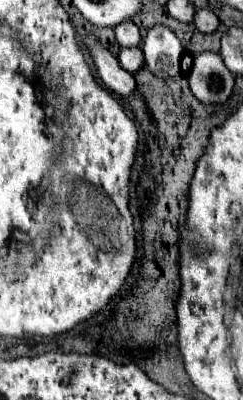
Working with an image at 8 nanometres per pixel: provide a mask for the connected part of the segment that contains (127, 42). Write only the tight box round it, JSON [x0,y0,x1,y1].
[115,21,141,47]

